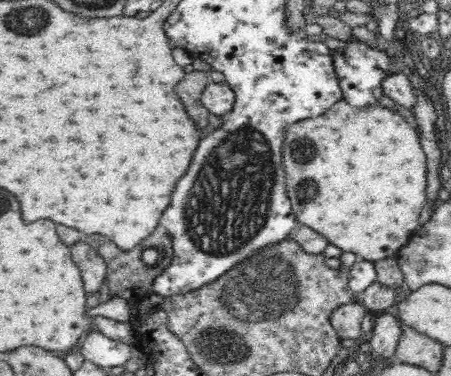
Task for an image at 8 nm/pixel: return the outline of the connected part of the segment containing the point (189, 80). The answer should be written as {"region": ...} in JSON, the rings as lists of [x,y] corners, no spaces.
{"region":[[[193,70],[188,73],[178,85],[176,85],[176,93],[180,95],[184,107],[188,109],[190,117],[196,119],[198,127],[206,127],[209,125],[208,115],[210,112],[202,105],[201,95],[206,85],[211,82],[208,73]]]}

